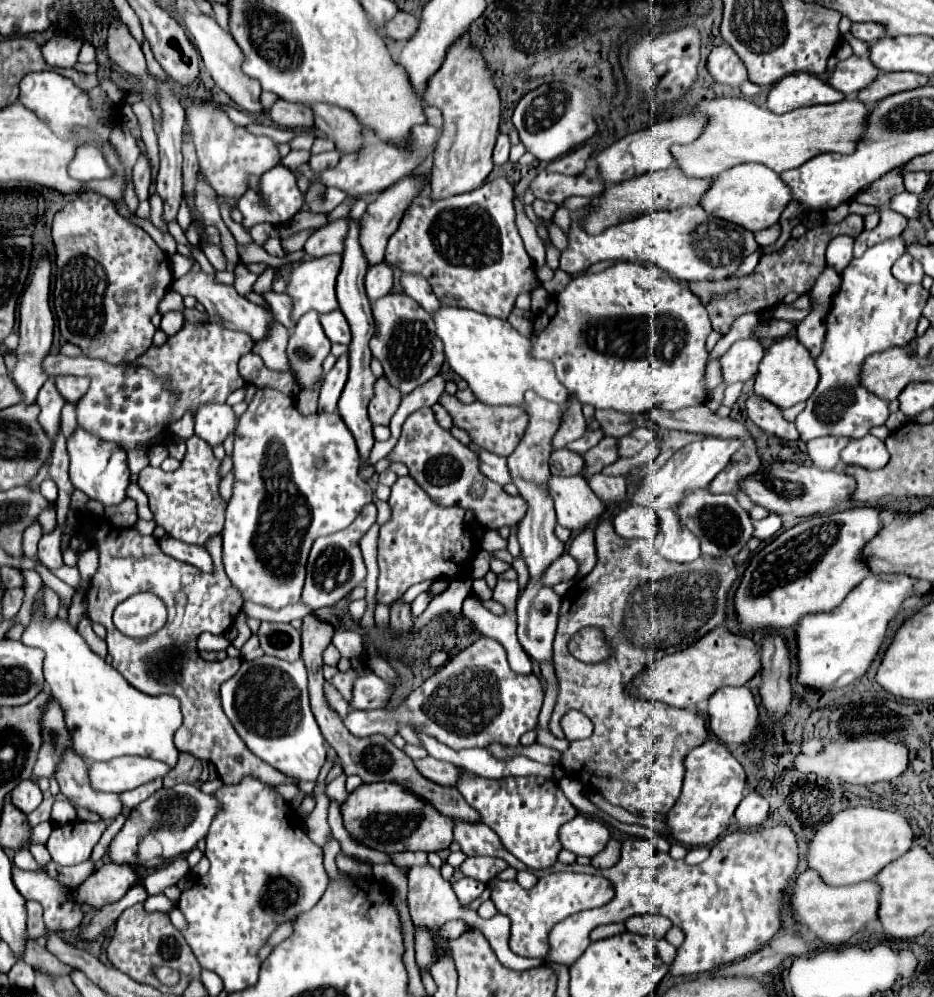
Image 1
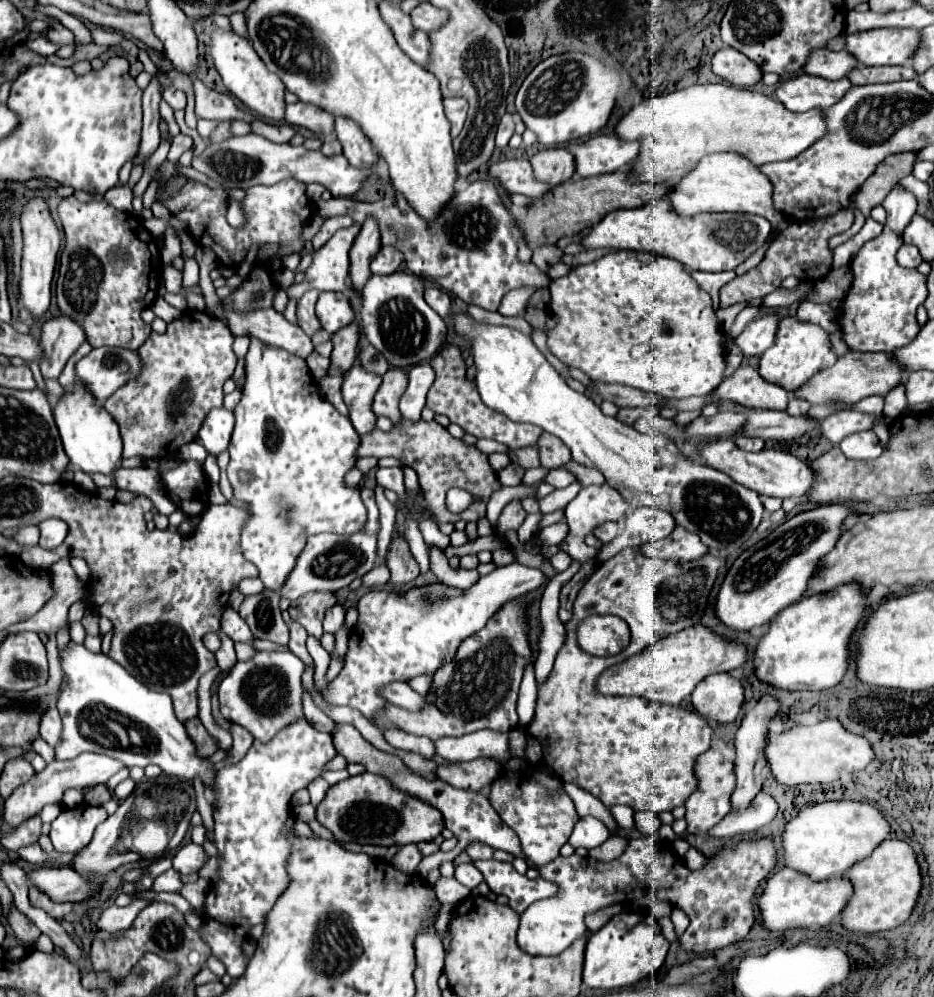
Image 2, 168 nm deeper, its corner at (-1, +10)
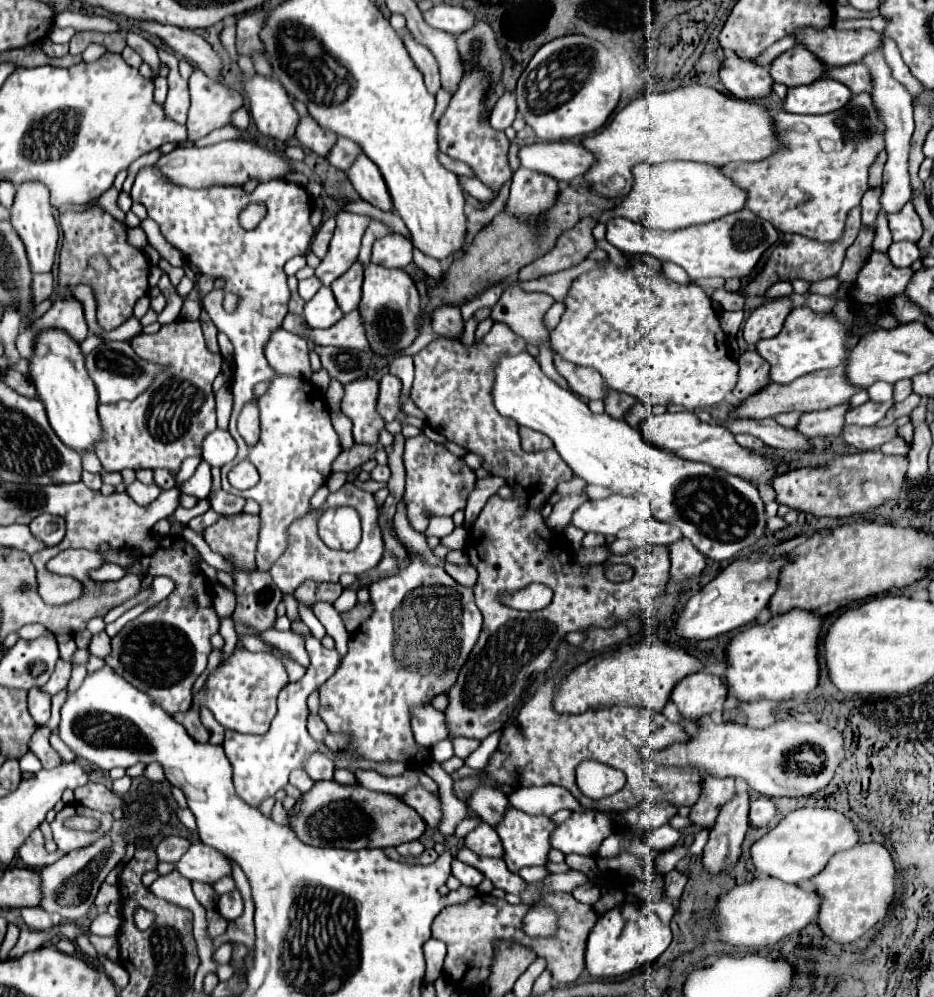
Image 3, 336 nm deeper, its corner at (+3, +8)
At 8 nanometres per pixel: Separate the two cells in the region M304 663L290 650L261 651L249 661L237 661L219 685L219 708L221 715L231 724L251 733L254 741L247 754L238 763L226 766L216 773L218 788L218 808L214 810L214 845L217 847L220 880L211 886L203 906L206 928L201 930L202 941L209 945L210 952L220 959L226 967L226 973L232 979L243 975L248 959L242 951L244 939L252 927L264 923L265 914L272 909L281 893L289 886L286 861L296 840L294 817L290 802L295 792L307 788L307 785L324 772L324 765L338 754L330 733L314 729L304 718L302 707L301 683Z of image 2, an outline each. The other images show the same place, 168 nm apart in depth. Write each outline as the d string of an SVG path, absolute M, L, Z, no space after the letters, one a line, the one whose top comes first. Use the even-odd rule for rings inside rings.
M290 650L261 651L249 661L237 661L218 688L221 715L231 724L249 731L254 739L270 741L283 727L304 716L303 670L303 661Z
M298 718L286 725L270 741L254 739L247 754L238 763L226 766L216 773L218 788L218 808L214 810L214 845L217 847L220 880L211 886L203 906L206 928L201 930L202 941L209 945L210 952L220 959L226 967L226 973L232 979L243 975L248 959L242 951L244 939L252 927L264 923L265 914L272 909L281 893L289 886L286 861L296 840L294 817L290 802L295 792L307 788L307 785L324 772L324 765L338 754L330 733L314 729L307 718Z

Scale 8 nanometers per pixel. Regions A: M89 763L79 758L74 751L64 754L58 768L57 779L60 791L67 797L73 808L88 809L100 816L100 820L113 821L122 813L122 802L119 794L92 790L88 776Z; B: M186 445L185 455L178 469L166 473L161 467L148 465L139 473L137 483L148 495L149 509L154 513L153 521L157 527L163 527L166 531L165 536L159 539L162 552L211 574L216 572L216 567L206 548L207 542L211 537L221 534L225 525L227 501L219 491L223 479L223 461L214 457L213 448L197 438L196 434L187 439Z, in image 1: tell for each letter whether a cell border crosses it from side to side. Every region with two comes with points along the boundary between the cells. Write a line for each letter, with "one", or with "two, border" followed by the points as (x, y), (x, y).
A: one
B: two, border (165, 536), (171, 536), (183, 542), (199, 543), (205, 547)

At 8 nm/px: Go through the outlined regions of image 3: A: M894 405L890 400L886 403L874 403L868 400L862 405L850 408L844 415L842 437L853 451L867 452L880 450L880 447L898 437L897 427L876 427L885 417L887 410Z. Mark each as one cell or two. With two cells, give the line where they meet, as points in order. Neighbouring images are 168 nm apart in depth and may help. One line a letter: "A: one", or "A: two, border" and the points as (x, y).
A: two, border (844, 426), (853, 424), (875, 426)

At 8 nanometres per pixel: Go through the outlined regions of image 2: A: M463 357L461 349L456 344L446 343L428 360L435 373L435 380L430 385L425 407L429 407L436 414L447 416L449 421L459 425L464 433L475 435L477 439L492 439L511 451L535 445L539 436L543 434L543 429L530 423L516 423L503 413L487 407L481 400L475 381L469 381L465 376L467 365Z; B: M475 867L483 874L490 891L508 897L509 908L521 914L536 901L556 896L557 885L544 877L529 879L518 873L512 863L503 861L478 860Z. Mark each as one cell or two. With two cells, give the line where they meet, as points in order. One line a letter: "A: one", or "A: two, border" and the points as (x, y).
A: one
B: one

